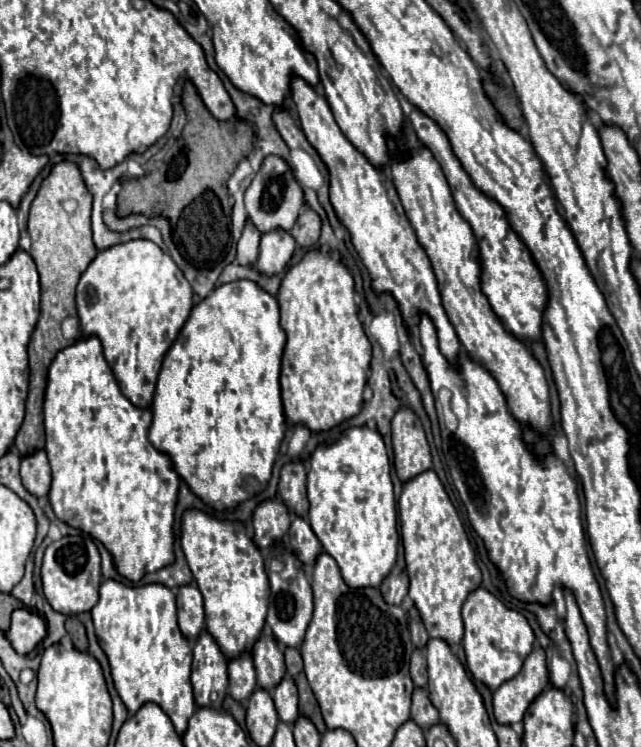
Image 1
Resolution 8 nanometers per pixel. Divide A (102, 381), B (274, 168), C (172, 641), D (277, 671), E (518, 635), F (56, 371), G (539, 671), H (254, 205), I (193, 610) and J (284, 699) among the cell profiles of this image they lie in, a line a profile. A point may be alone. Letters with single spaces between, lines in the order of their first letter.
A F
B H
C
D
E
G
I
J

